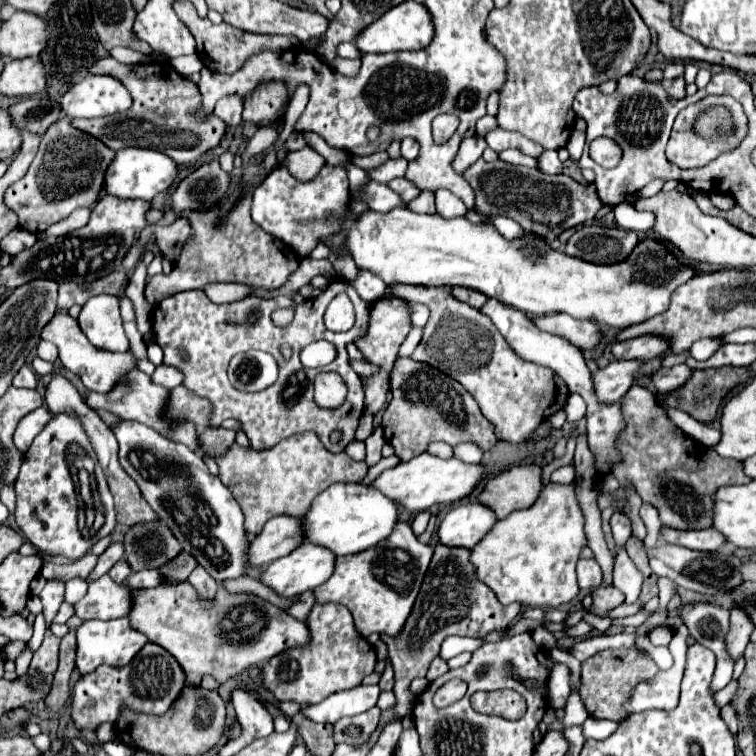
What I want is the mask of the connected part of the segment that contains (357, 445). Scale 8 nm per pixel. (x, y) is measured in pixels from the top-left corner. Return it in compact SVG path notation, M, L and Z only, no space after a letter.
M352 441L348 447L346 447L346 453L352 457L352 459L356 459L356 461L364 461L364 457L366 457L366 449L364 449L364 443L362 441Z

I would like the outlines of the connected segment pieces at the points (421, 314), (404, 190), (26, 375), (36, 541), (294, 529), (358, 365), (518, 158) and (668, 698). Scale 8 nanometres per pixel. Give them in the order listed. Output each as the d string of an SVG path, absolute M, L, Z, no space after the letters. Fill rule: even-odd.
M404 301L404 303L410 307L410 321L412 321L412 325L414 327L424 327L426 321L428 321L428 315L430 315L428 307L424 307L422 303L420 305L418 303L410 303L410 301Z
M404 177L402 179L392 179L392 183L388 187L392 191L396 191L400 195L400 199L404 199L404 203L410 203L414 197L420 195L420 191L410 181L406 181Z
M24 365L14 377L14 385L26 387L26 389L36 389L36 373L28 365Z
M60 413L54 415L50 419L50 423L44 427L44 431L40 435L36 435L34 443L30 445L30 449L24 455L24 463L16 481L16 523L22 531L22 535L26 537L26 541L30 541L34 547L38 547L40 553L44 553L46 557L68 557L68 559L82 559L94 543L98 543L102 537L106 537L114 525L116 525L116 513L114 513L114 503L112 503L112 495L108 491L102 467L96 461L96 453L80 425L78 419ZM70 443L78 443L88 457L94 459L96 467L94 467L94 475L98 481L98 493L102 495L102 503L106 507L106 523L102 525L102 529L98 531L96 537L92 539L84 539L78 531L78 501L76 501L76 489L74 489L74 481L70 477L70 469L66 463L66 455L68 455L68 445Z
M288 515L274 517L248 543L248 565L266 567L274 559L288 555L300 543L302 543L302 519Z
M350 359L350 365L361 377L370 377L379 370L377 366L370 364L365 360Z
M506 149L506 151L502 151L498 157L500 157L502 161L506 161L506 163L512 163L512 165L536 167L536 161L534 161L534 157L528 157L528 155L524 155L522 151L518 151L518 149Z
M682 624L675 630L669 644L670 653L676 652L675 664L668 671L660 671L654 679L644 681L634 687L630 701L626 703L628 713L638 713L644 709L674 709L680 697L680 681L682 681L685 663L688 630Z

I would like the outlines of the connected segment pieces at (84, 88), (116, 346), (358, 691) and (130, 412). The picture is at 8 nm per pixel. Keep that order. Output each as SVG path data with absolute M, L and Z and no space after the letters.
M86 77L72 85L60 99L66 117L102 117L126 111L132 105L128 89L114 77Z
M96 295L90 297L78 315L80 329L88 341L104 351L126 351L128 337L122 327L118 297L114 295Z
M360 685L350 691L338 691L318 705L300 707L300 713L314 723L334 723L340 717L352 717L372 709L378 701L378 685Z
M136 369L136 371L128 371L128 375L126 375L120 383L116 383L116 387L114 387L112 391L108 391L108 395L90 393L90 395L86 397L86 403L88 403L92 409L112 411L114 415L118 415L118 417L122 417L122 419L140 421L140 423L144 423L144 425L148 425L148 427L152 427L152 429L156 429L156 431L160 431L162 435L166 435L166 437L170 437L170 439L174 439L174 441L180 441L180 443L192 447L192 451L196 451L196 453L200 455L200 451L198 451L200 445L198 445L198 437L196 437L196 433L194 433L194 425L192 425L192 423L180 423L180 425L176 427L176 425L170 425L168 421L164 421L164 415L160 415L160 413L162 413L162 407L164 407L164 403L166 403L166 399L168 399L168 391L166 391L164 387L160 387L160 385L154 385L146 373L142 373L140 369Z

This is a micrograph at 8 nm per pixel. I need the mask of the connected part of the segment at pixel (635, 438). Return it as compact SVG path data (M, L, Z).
M634 383L620 399L620 407L624 429L616 437L616 449L622 461L612 467L612 475L622 485L630 483L646 503L654 505L662 525L676 529L712 527L712 495L716 487L750 483L742 471L742 463L720 457L716 451L688 437L670 421L666 409L658 405L656 395L646 387Z

